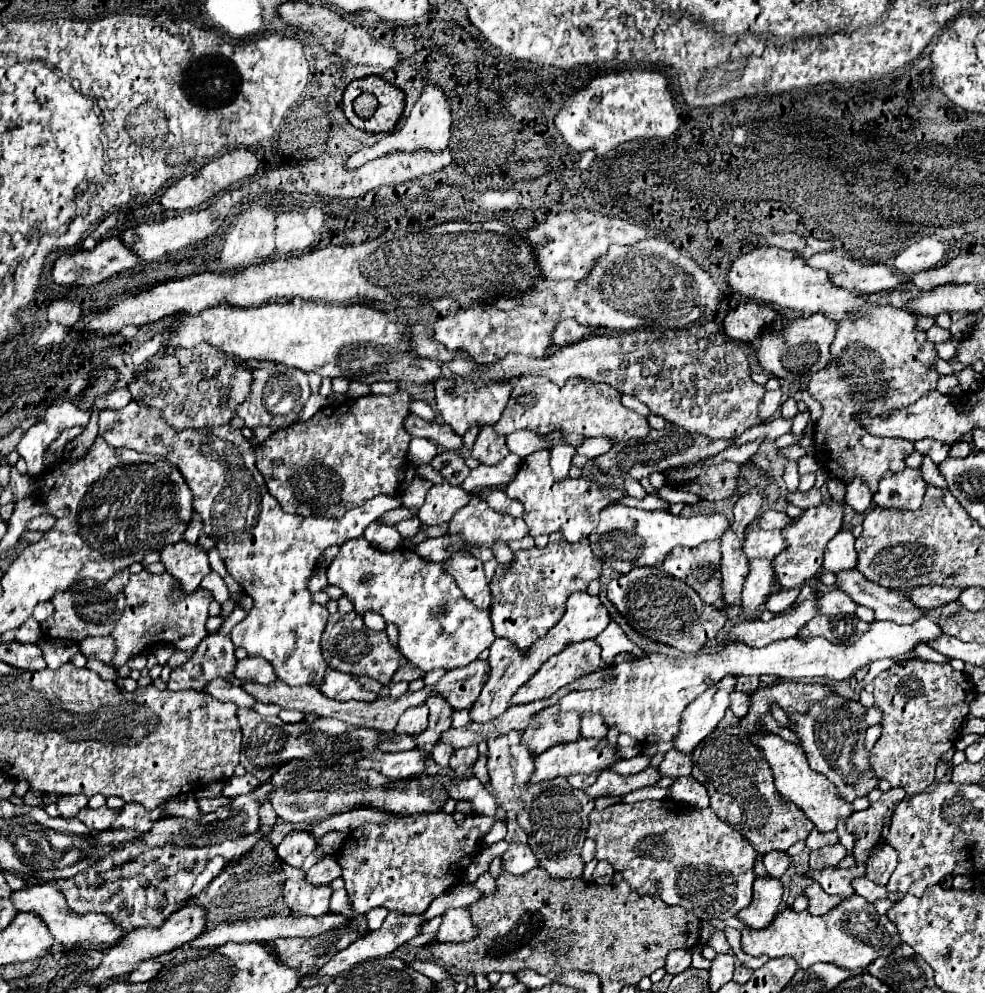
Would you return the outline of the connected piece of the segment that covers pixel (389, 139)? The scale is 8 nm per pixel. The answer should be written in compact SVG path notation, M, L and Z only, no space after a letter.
M426 84L422 96L418 98L418 102L414 104L410 116L406 118L404 126L400 130L396 130L394 134L386 136L384 140L380 140L378 144L374 144L372 148L362 148L360 152L356 152L354 156L350 156L346 160L348 168L358 168L362 164L366 164L366 160L374 160L380 156L386 156L390 152L442 152L452 138L452 112L450 112L450 104L448 98L444 96L444 92L438 86L430 86Z

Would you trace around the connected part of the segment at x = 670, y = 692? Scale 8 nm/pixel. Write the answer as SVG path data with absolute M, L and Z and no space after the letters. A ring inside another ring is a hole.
M954 600L954 602L948 602L948 604L940 606L940 608L926 610L926 612L922 614L922 618L918 618L918 620L916 620L916 622L912 622L912 624L872 622L870 630L868 630L868 632L866 632L866 634L864 634L864 636L862 636L856 644L852 644L852 646L832 644L832 642L828 642L826 638L810 638L808 642L806 642L806 640L800 640L800 638L784 638L784 640L776 640L776 642L772 642L772 644L768 644L768 646L764 646L764 648L754 648L754 646L748 646L748 644L744 644L744 642L732 642L732 644L724 646L720 652L714 652L714 654L698 654L696 658L676 658L676 656L662 654L662 652L648 652L646 656L630 656L630 654L620 654L620 656L616 656L614 664L606 666L606 670L608 670L610 674L614 674L614 676L612 676L612 680L610 680L608 684L604 684L604 686L602 686L602 688L598 688L598 690L572 690L572 692L568 692L568 694L566 694L566 696L564 696L558 704L554 704L554 706L546 708L546 710L542 710L542 712L538 712L538 714L532 718L530 726L528 726L526 730L522 730L520 744L522 744L522 746L526 746L526 748L528 748L528 752L530 752L530 754L534 754L534 756L542 754L544 750L548 750L548 748L552 748L552 746L556 746L556 744L570 744L570 742L574 742L574 740L578 740L578 738L580 738L580 720L582 720L584 716L594 716L594 714L602 714L602 716L604 716L604 722L608 724L608 728L616 728L620 734L628 734L628 736L636 738L640 744L650 744L650 742L668 742L668 740L672 740L672 736L678 732L678 718L680 718L680 714L682 714L682 708L686 708L686 704L694 702L694 700L696 700L702 692L706 692L706 688L714 686L714 684L716 684L718 680L722 680L724 676L760 676L760 674L772 674L772 676L776 676L776 678L780 678L780 680L800 680L800 678L814 678L814 676L818 676L818 678L820 678L820 676L822 676L822 678L832 678L832 680L846 680L846 678L850 678L852 674L856 674L860 668L866 668L868 664L872 664L874 660L882 660L882 658L898 658L898 656L902 656L902 654L910 652L916 644L922 644L922 642L932 642L932 640L940 638L940 636L942 636L942 628L940 628L938 620L940 620L940 618L950 618L950 616L958 614L960 610L964 610L964 606L962 606L958 600Z

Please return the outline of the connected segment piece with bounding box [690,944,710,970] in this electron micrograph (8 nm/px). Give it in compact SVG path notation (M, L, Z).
M698 944L696 950L690 950L690 954L692 954L692 966L694 968L702 968L702 970L708 970L710 968L710 960L706 960L702 956L702 944Z

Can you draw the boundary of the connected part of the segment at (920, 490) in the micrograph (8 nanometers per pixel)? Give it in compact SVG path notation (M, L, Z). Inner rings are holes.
M904 468L896 474L882 476L878 484L878 492L874 494L874 504L882 508L896 510L918 510L922 506L926 494L926 482L922 480L920 470Z

